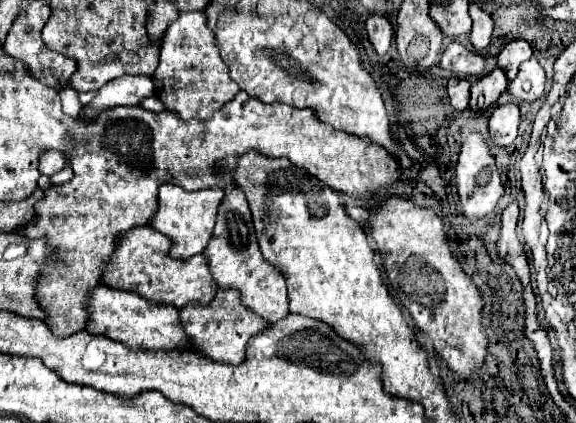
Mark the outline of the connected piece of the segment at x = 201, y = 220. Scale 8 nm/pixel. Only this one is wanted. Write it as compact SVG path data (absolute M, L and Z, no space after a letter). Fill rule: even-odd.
M164 183L160 187L160 209L152 219L152 227L172 239L172 247L170 247L172 257L188 259L206 249L216 225L216 213L222 199L224 199L224 191L214 191L214 189L202 189L190 193L190 191L182 191L182 187L172 183Z

